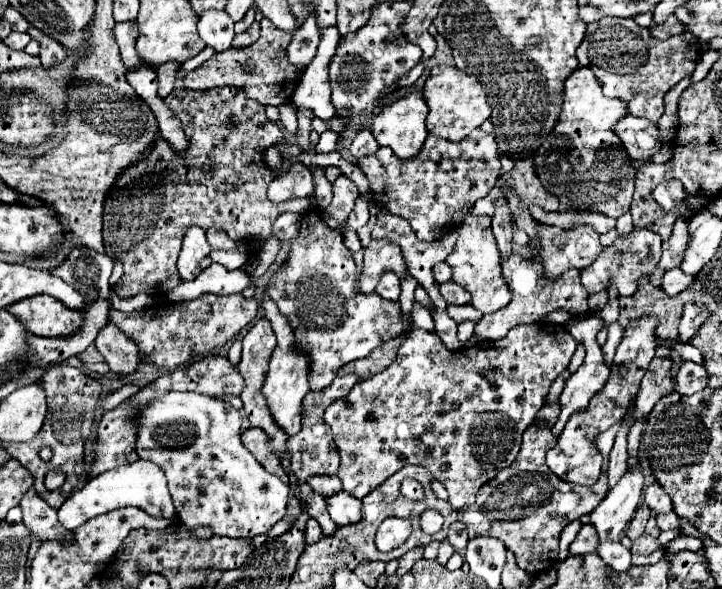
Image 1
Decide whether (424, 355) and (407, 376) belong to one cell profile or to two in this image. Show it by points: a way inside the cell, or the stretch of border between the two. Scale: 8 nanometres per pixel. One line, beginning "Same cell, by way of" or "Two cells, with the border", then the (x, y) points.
Same cell, by way of (414, 367)

